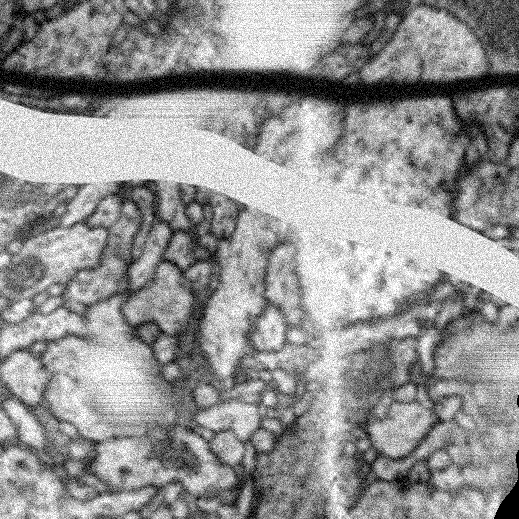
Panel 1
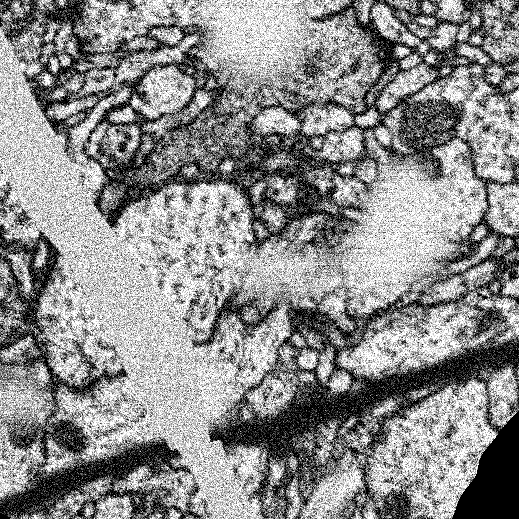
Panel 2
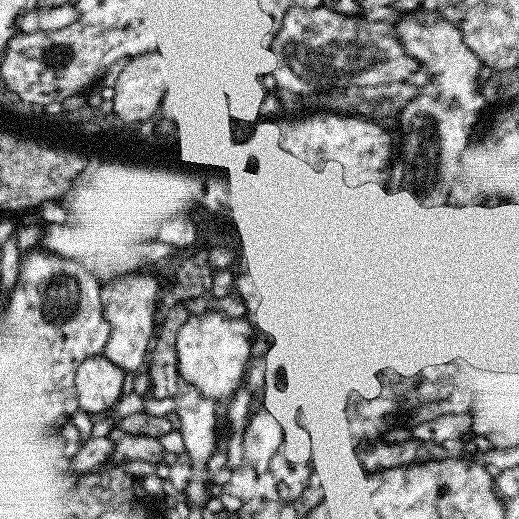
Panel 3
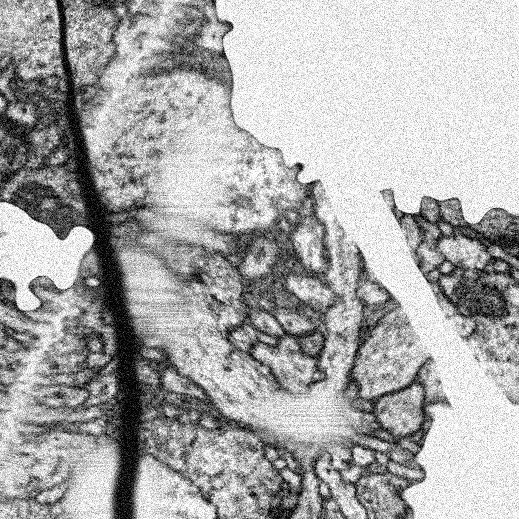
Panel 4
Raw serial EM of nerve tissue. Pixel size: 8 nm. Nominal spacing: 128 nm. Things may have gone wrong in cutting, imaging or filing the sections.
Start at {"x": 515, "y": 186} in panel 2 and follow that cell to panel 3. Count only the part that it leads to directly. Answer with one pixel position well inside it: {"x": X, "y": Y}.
{"x": 98, "y": 387}

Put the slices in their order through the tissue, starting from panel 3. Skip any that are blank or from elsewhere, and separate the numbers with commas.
3, 4, 2, 1

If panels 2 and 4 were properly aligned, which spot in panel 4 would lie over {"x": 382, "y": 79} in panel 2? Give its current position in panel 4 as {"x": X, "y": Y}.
{"x": 489, "y": 239}

